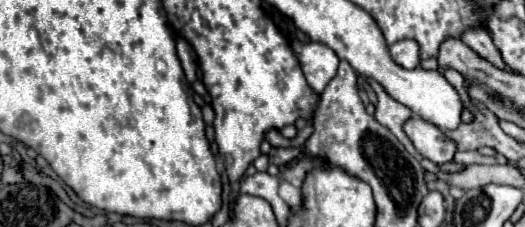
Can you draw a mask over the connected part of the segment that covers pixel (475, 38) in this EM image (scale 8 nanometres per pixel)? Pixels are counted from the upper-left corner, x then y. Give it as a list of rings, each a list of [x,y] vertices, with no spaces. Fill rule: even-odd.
[[[472,28],[472,30],[466,30],[462,34],[462,42],[468,44],[474,52],[478,52],[482,58],[486,58],[488,62],[492,62],[494,66],[502,68],[502,70],[508,70],[508,66],[502,62],[500,58],[500,52],[496,50],[496,46],[492,44],[490,36],[486,30],[480,30],[480,28]]]

